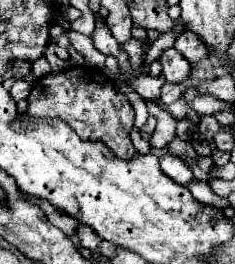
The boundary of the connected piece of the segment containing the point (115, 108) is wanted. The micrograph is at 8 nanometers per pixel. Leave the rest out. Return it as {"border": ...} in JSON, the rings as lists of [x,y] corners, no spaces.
{"border":[[[70,67],[62,73],[48,73],[34,81],[28,95],[26,117],[58,117],[66,121],[78,137],[100,139],[112,147],[120,159],[132,159],[138,151],[130,141],[130,131],[134,123],[134,107],[128,97],[110,81],[102,71],[94,67]]]}

